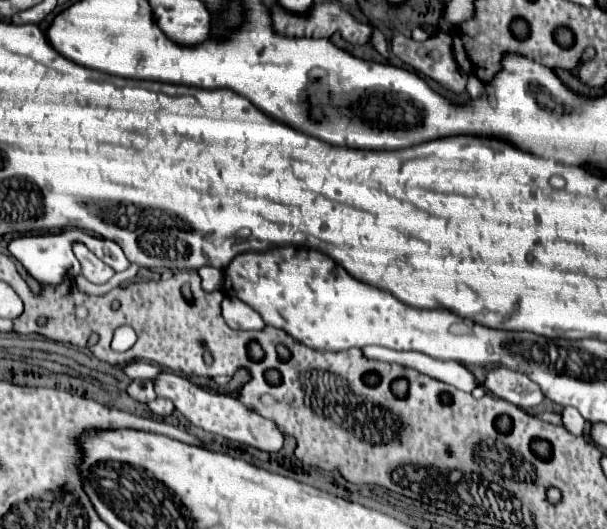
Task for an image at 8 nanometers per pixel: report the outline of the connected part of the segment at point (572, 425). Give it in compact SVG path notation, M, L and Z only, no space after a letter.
M565 407L565 409L563 409L563 427L565 427L571 435L583 437L585 421L583 421L581 413L577 413L577 411L575 411L575 409L571 409L571 407Z

